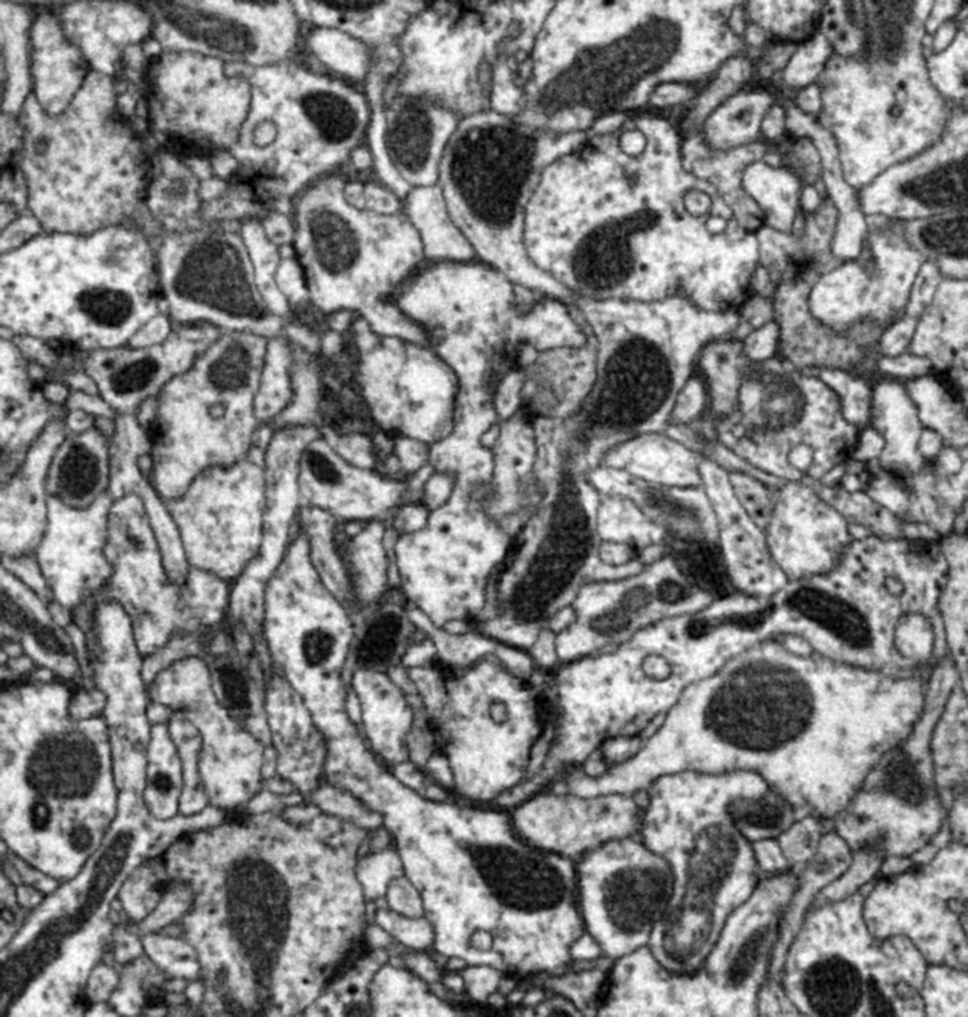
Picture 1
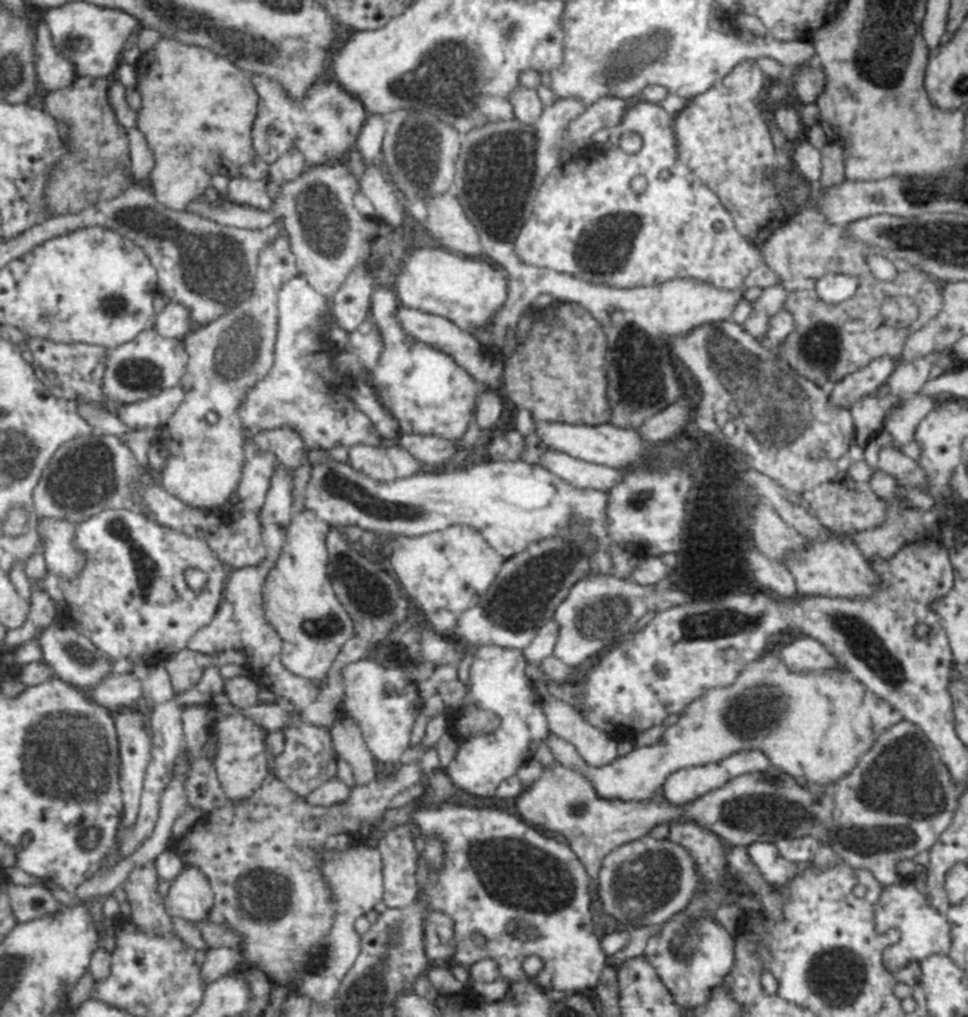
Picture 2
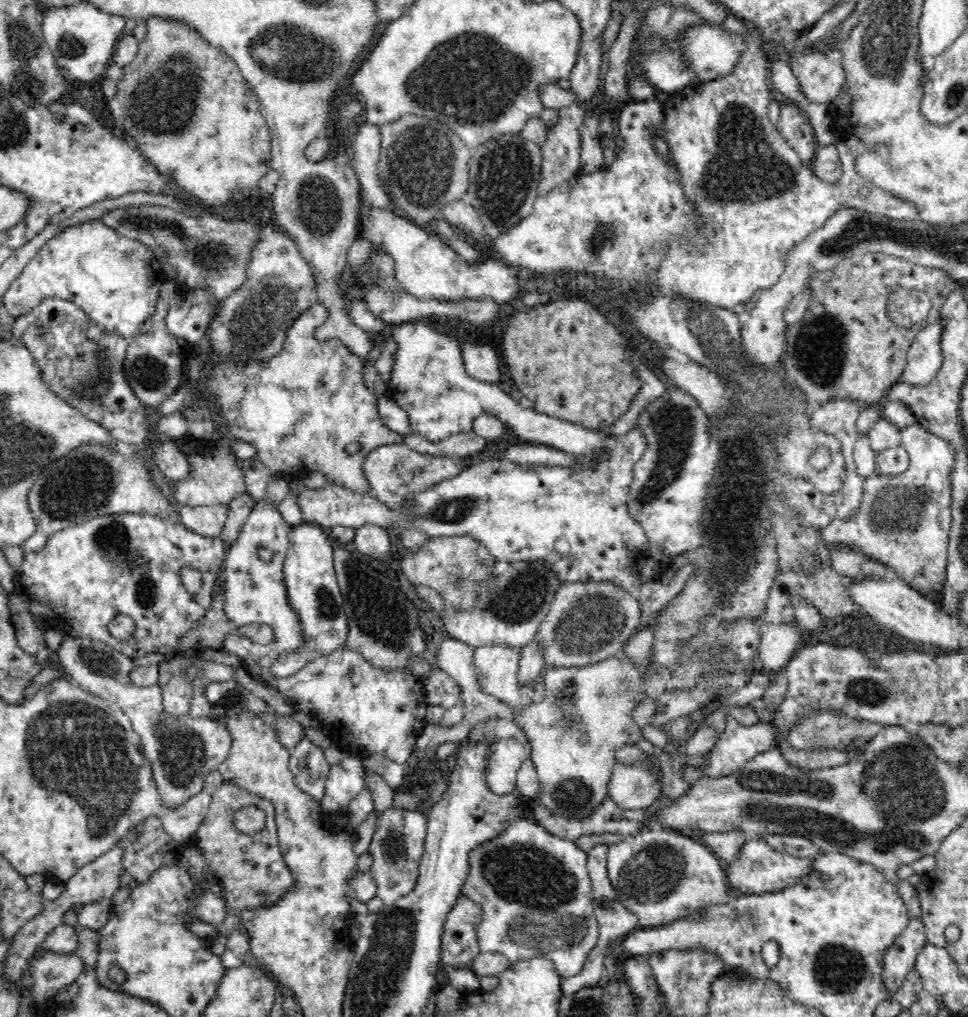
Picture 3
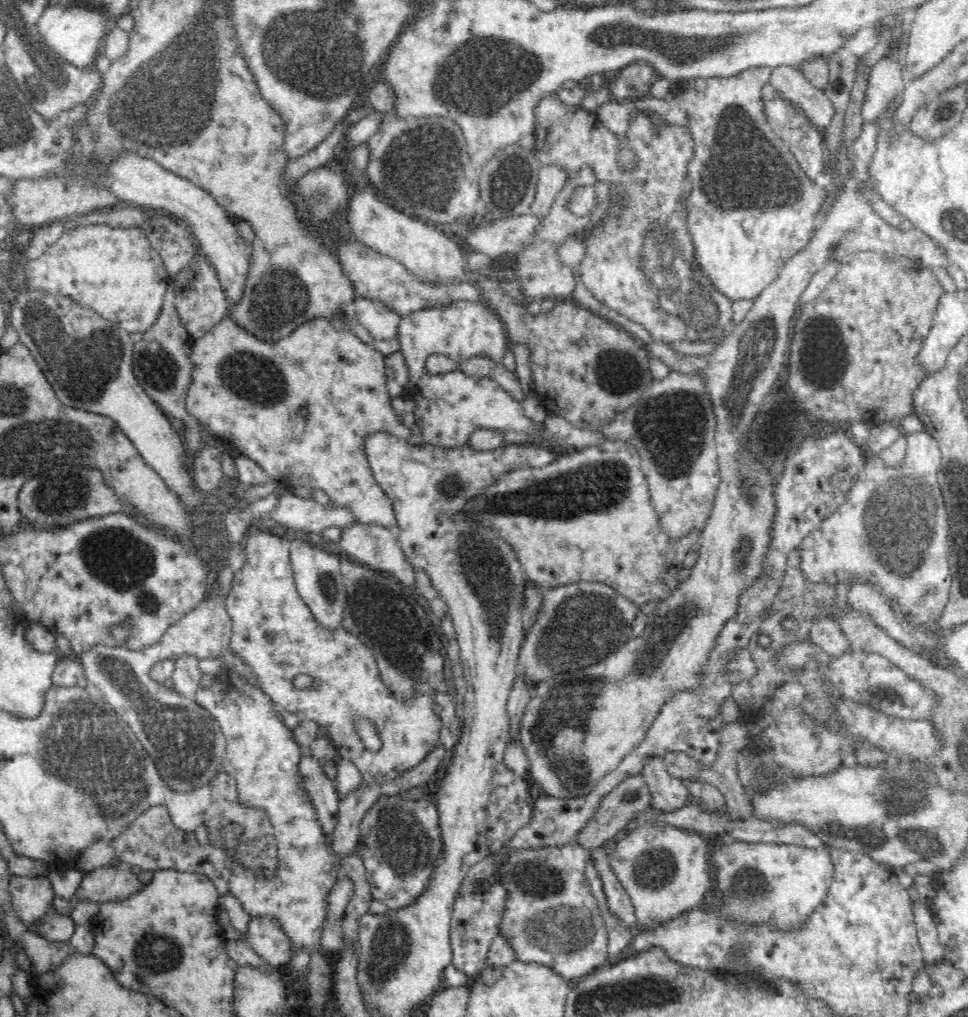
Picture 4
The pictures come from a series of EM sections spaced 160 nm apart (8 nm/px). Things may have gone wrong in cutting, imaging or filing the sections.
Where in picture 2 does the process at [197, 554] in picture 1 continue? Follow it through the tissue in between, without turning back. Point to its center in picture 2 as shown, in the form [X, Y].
[86, 476]

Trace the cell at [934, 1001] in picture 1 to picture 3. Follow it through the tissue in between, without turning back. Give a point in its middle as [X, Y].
[940, 975]

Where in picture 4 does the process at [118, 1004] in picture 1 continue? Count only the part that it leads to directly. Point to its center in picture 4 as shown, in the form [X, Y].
[166, 941]

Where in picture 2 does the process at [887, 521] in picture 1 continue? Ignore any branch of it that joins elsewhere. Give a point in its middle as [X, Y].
[845, 507]

